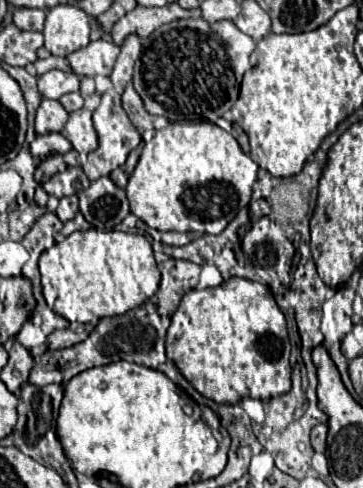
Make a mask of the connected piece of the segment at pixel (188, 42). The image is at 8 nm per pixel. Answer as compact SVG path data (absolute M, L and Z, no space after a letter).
M203 18L175 20L159 26L151 36L143 40L141 58L135 64L133 84L139 92L147 112L155 116L165 116L169 122L217 122L239 98L241 76L251 68L251 54L255 50L255 42L251 36L243 34L233 22L205 22Z

